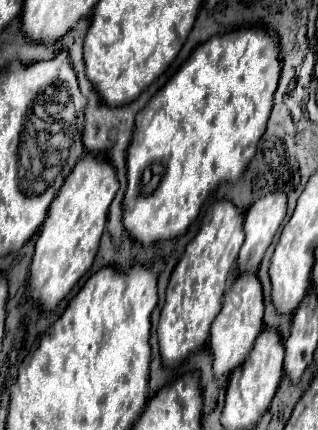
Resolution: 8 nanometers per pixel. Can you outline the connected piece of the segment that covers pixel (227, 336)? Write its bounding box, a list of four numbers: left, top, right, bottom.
[210,272,264,376]

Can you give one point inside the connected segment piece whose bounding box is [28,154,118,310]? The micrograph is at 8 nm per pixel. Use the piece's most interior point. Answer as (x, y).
(68, 241)

